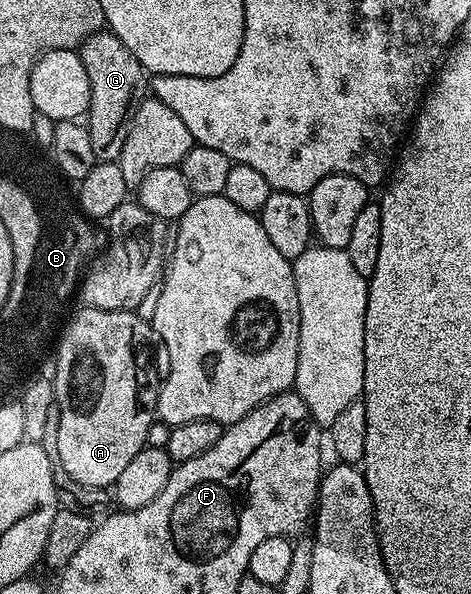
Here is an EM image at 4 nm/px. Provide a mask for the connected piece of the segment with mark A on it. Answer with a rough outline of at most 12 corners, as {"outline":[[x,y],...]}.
{"outline":[[135,311],[57,339],[58,466],[111,489],[156,422]]}

